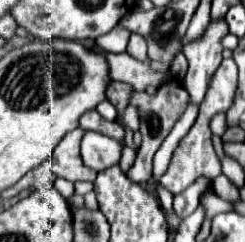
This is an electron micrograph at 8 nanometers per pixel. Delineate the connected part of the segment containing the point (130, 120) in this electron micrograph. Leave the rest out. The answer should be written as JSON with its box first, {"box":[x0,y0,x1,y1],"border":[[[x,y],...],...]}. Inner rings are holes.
{"box":[118,108,138,132],"border":[[[126,108],[126,110],[122,112],[122,116],[120,116],[118,122],[120,122],[124,128],[132,130],[132,132],[138,130],[138,114],[134,112],[134,108]]]}

